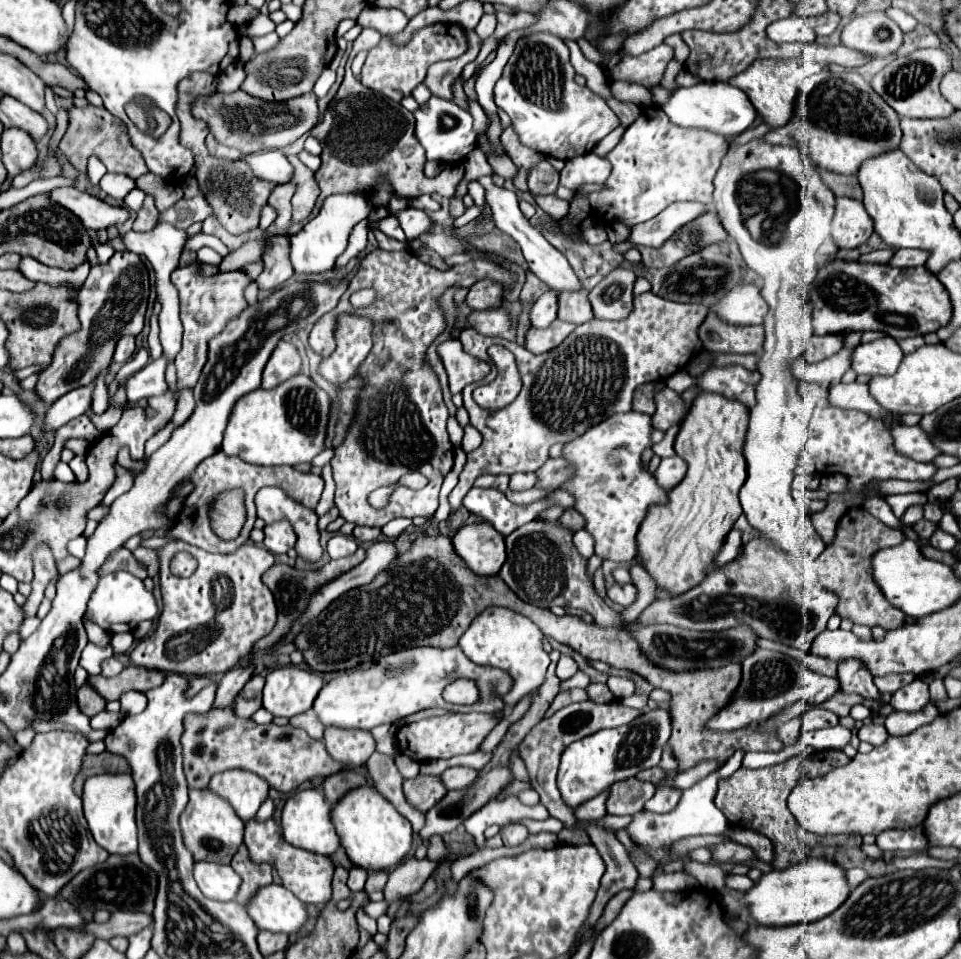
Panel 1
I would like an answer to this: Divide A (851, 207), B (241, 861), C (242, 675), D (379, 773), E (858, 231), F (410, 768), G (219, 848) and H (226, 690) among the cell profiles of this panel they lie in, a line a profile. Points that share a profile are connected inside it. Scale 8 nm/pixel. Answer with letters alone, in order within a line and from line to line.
A E
B
C H
D
F
G

